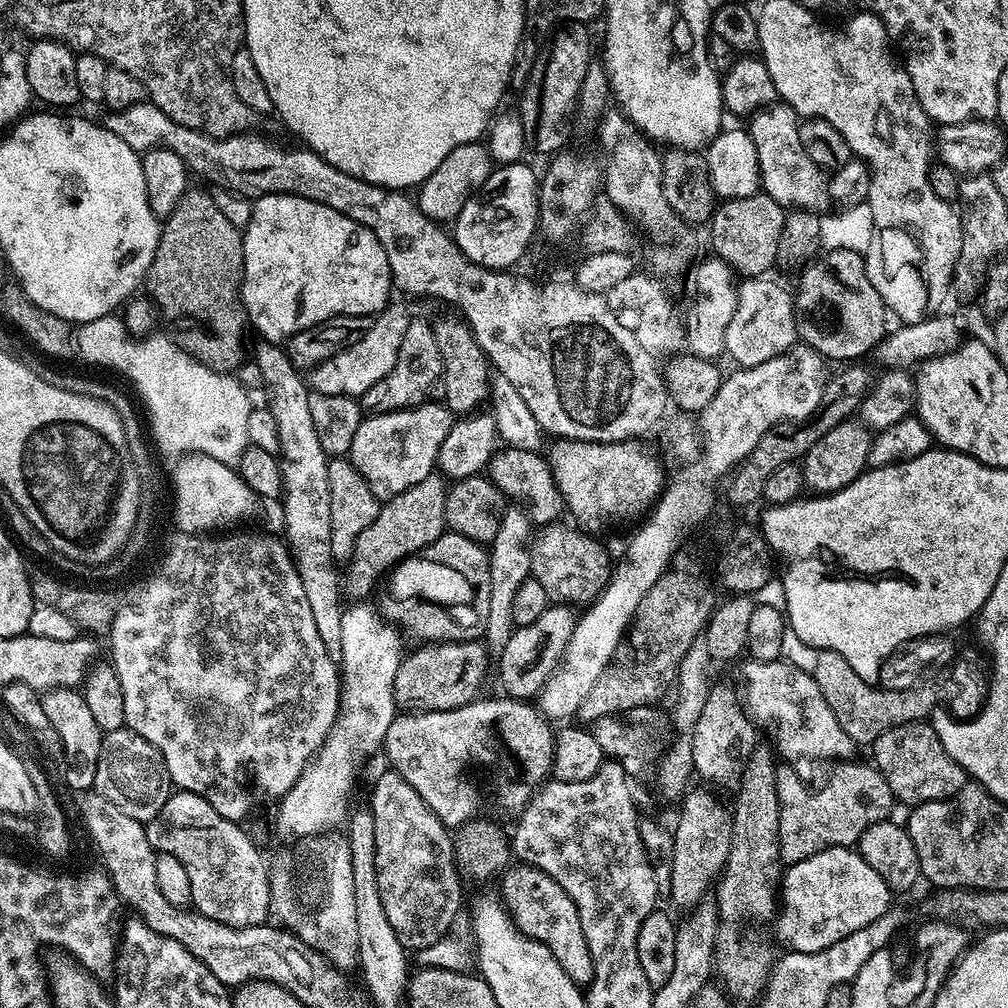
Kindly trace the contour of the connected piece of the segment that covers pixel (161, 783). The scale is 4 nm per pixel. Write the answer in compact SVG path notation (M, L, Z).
M127 726L103 733L96 771L100 773L100 780L108 780L108 788L112 788L109 801L114 802L122 814L132 812L130 818L150 816L155 819L172 795L171 777L163 754Z

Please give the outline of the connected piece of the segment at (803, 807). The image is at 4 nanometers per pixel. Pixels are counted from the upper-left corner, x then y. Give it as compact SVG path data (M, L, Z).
M848 758L837 763L828 781L816 790L802 782L790 768L776 771L780 806L780 858L785 865L797 864L828 848L852 848L870 824L893 815L894 797L880 769Z

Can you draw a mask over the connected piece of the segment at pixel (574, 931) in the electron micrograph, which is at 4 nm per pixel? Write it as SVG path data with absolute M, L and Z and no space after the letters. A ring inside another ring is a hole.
M523 862L517 865L517 868L509 867L503 873L504 881L500 884L501 893L499 892L513 924L520 929L523 936L548 947L554 958L558 958L562 970L566 970L566 974L575 984L591 984L594 966L590 950L586 946L586 938L582 934L582 922L570 894L566 894L566 890L562 890L562 886L558 886L558 882L554 882L554 878L550 878L542 870Z

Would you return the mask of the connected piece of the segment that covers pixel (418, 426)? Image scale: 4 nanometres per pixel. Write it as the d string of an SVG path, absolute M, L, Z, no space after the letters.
M425 402L414 408L403 408L397 412L377 412L361 419L358 434L354 434L350 459L352 465L362 474L364 481L370 486L377 500L383 502L394 499L398 494L410 490L410 486L418 486L422 478L433 475L437 467L436 459L442 446L442 438L450 434L450 426L454 422L454 413L443 403Z

